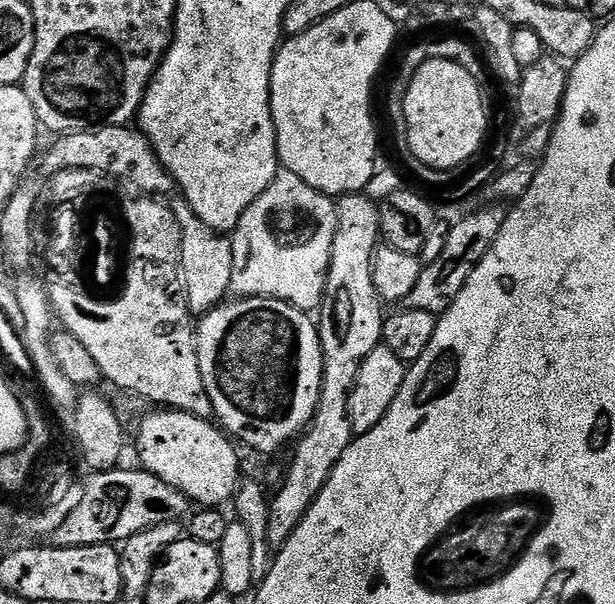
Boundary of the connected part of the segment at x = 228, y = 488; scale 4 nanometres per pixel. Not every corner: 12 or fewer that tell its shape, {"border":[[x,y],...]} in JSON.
{"border":[[151,410],[144,469],[199,506],[240,483],[236,445],[211,420]]}

